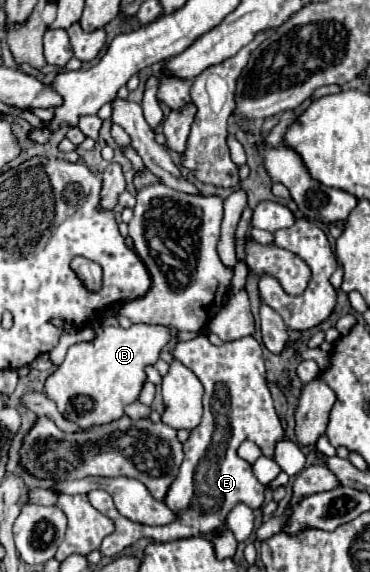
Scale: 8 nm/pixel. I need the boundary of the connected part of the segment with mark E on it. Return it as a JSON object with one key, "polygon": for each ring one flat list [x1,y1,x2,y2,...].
{"polygon":[[198,336,188,342,178,342,174,358,188,366,204,386,204,418,198,428,190,432,190,440,184,444,184,462,176,480,172,482,164,504,178,516,168,526,146,526,120,516,104,490,92,490,88,494,90,504,114,522,114,532,102,540,100,552,114,556,140,538,154,542,172,542,178,538,190,538,200,534,216,534,224,528,226,516,236,504,246,504,258,510,264,502,266,486,256,480,250,464,238,458,236,450,244,440,256,442,264,456,272,458,274,444,284,436,282,422,274,410,270,390,266,386,266,368,260,344,252,338,240,338,226,342,224,346,212,346,206,336]]}

